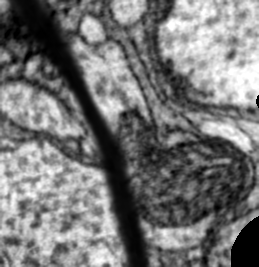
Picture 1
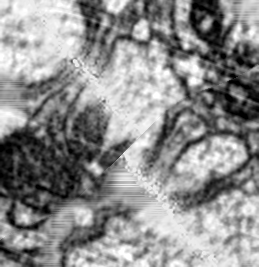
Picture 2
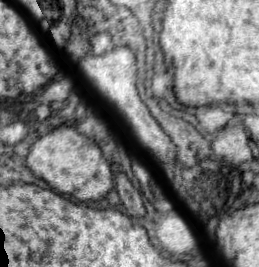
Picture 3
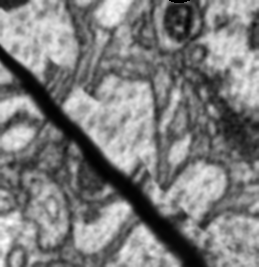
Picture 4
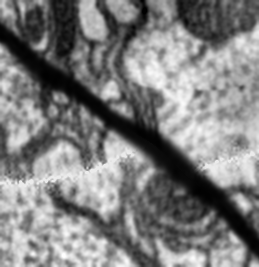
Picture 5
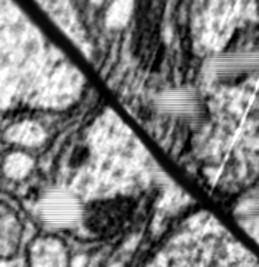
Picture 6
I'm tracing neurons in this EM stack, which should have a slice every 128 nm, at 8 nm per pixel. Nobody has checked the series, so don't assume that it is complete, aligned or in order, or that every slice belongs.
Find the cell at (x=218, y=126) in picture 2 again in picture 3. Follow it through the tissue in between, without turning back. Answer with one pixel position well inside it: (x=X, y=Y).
(x=14, y=133)

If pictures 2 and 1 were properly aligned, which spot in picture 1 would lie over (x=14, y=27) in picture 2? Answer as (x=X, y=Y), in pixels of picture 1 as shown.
(x=222, y=50)

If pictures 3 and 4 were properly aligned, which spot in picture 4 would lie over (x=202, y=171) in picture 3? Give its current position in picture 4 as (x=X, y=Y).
(x=40, y=150)

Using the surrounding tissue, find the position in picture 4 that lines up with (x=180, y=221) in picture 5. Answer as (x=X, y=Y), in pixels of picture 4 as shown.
(x=101, y=204)

